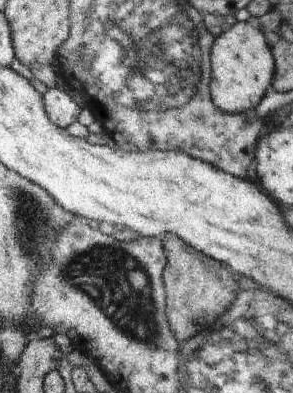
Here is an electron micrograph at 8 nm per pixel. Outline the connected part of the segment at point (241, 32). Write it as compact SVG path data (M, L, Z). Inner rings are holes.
M251 21L236 22L214 38L210 53L210 95L215 107L225 113L254 109L271 90L275 61L263 30Z

